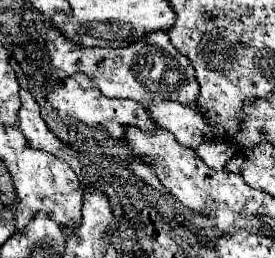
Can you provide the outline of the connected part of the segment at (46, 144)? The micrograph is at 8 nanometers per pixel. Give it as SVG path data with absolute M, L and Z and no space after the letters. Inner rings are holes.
M21 89L21 108L19 110L19 129L25 135L25 139L33 145L39 147L47 153L55 153L63 149L63 143L47 129L45 121L39 115L39 105L34 98L22 98L23 93L28 90Z

